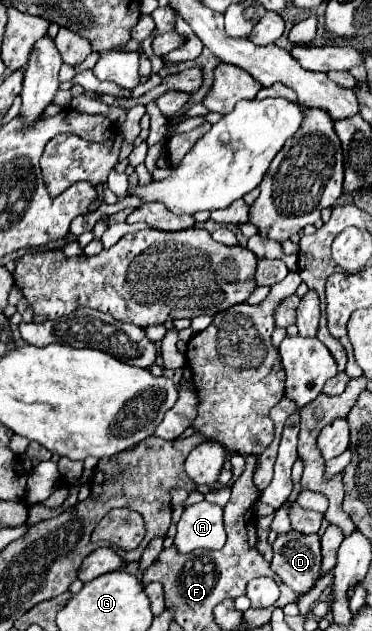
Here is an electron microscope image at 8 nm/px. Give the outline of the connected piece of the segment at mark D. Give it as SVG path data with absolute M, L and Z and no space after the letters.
M295 530L279 534L273 542L271 568L295 592L309 592L321 570L321 544L317 534L299 534Z

